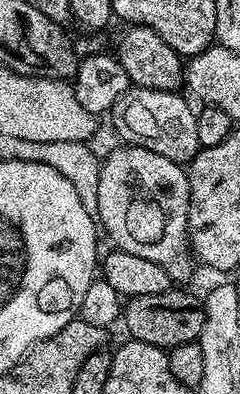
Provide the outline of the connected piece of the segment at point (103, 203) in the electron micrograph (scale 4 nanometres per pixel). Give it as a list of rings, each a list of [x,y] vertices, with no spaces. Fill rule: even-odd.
[[[128,144],[118,145],[118,150],[113,150],[109,155],[104,156],[100,163],[101,171],[99,172],[98,184],[98,212],[96,217],[99,219],[99,226],[102,231],[109,233],[109,238],[115,244],[116,249],[126,250],[135,256],[147,256],[147,260],[155,260],[155,264],[159,264],[169,273],[170,279],[185,278],[189,274],[188,257],[181,258],[181,253],[187,250],[187,227],[189,225],[189,176],[188,173],[178,163],[167,160],[167,156],[159,156],[159,152],[151,152],[147,148],[139,148],[138,146],[130,146]]]

